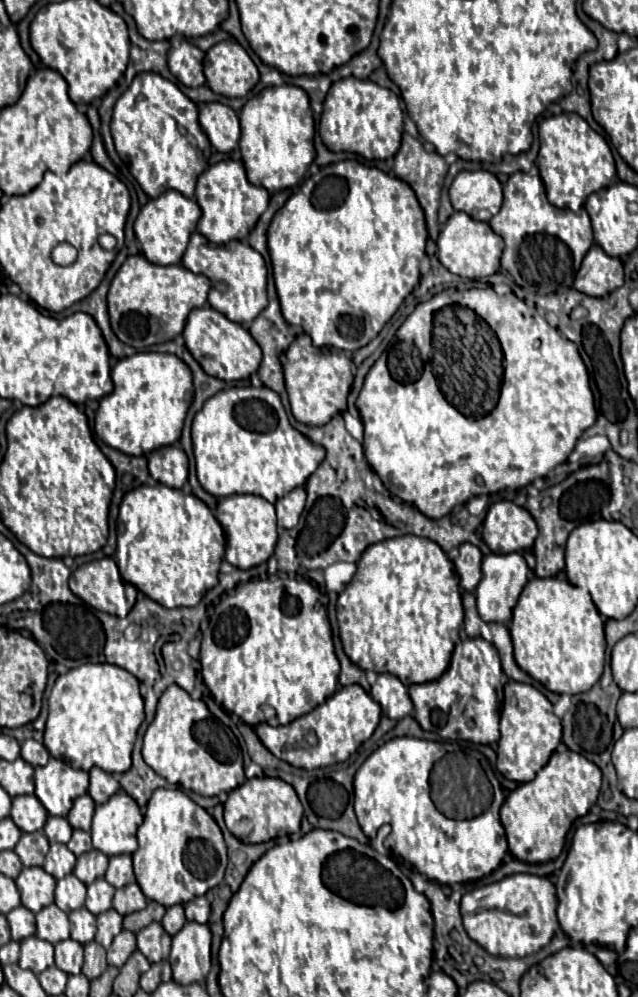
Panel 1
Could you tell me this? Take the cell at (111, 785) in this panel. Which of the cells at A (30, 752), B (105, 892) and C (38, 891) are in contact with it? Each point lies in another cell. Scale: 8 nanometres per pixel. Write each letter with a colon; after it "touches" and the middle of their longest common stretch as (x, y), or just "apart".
A: apart
B: apart
C: apart

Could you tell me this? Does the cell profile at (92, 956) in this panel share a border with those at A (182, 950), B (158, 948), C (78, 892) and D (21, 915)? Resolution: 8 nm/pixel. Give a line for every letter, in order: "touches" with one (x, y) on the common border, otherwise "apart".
A: apart
B: apart
C: apart
D: apart

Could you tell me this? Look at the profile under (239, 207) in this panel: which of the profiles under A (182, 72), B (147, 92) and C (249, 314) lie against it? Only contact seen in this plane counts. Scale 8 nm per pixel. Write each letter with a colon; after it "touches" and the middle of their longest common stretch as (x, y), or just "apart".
A: apart
B: touches (197, 178)
C: touches (216, 243)

